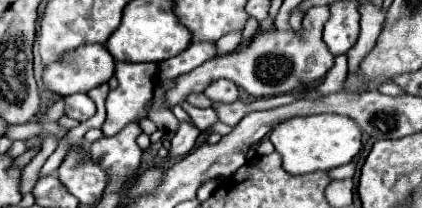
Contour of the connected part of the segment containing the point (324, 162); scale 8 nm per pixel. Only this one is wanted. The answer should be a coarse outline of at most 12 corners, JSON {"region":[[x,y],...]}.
{"region":[[338,114],[294,116],[270,142],[294,176],[348,164],[358,124]]}

